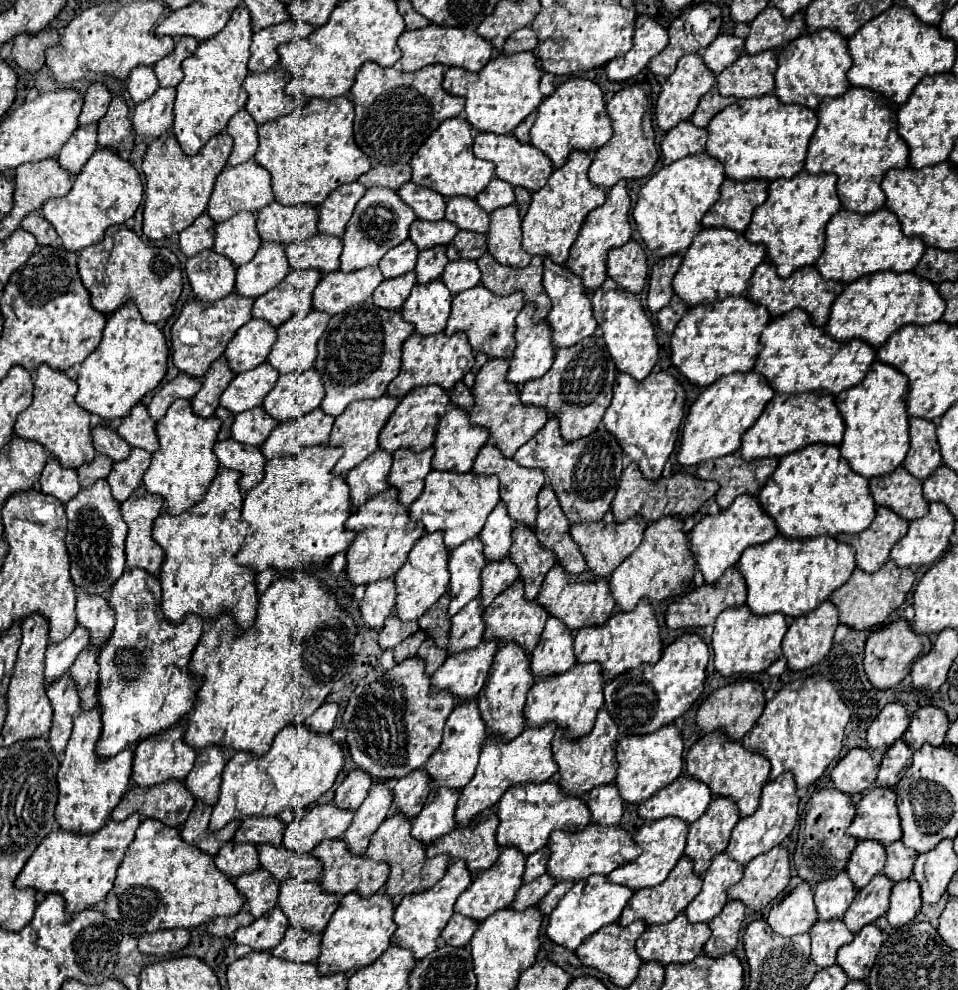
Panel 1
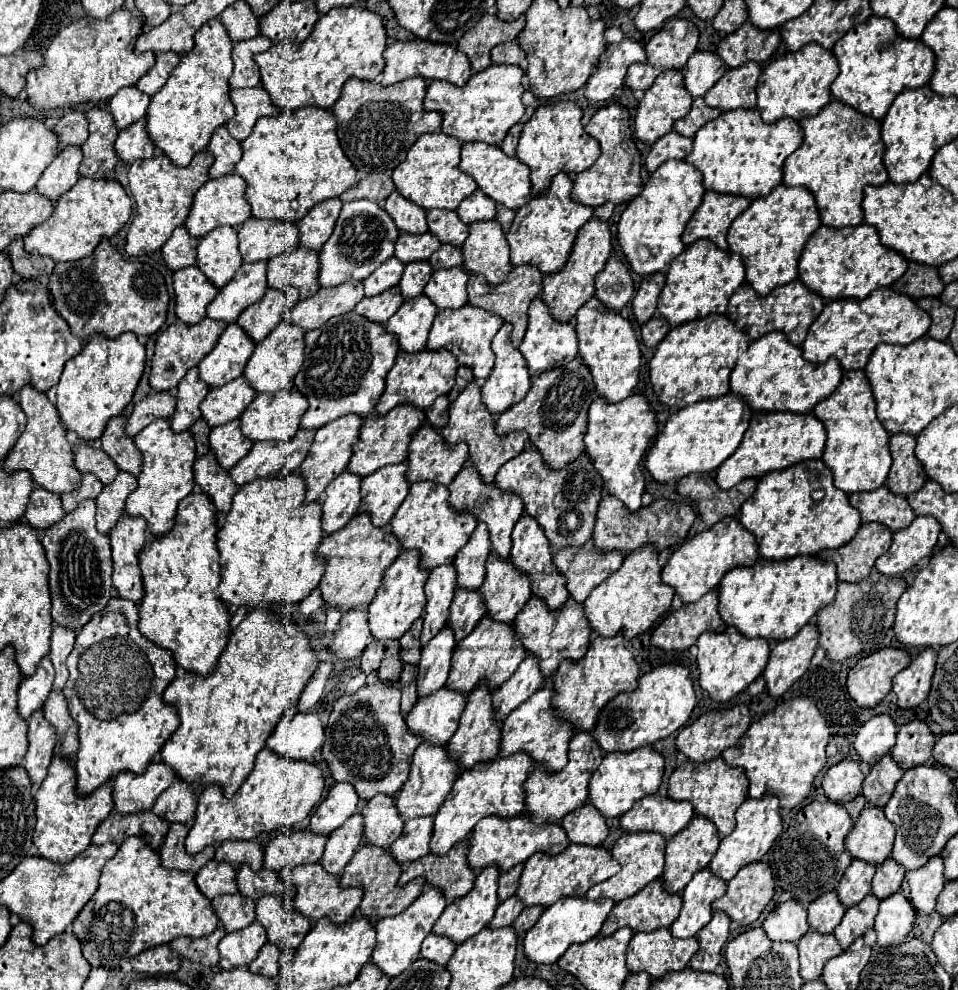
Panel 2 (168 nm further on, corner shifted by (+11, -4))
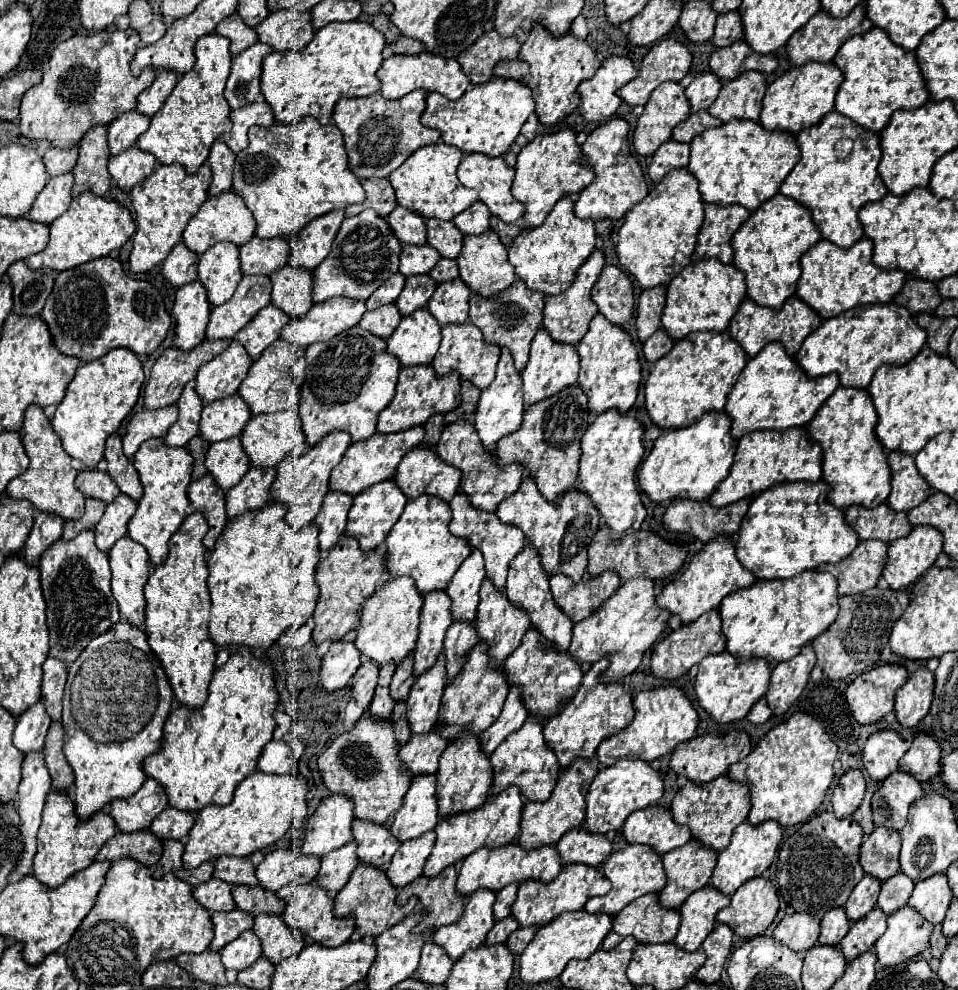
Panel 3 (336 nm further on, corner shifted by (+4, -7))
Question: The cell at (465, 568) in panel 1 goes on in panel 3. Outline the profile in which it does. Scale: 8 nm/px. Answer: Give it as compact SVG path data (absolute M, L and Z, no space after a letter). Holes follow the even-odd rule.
M436 591L424 597L424 605L420 611L420 637L414 649L414 675L420 677L436 663L442 641L452 625L452 617L448 611L448 595L446 591Z

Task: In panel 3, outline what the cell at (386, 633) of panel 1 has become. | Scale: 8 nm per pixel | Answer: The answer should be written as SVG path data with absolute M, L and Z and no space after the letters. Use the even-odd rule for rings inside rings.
M364 659L362 665L358 667L356 675L348 683L352 689L352 697L356 699L358 707L366 709L370 705L376 681L378 681L378 667L372 667L372 663L368 663L368 659Z

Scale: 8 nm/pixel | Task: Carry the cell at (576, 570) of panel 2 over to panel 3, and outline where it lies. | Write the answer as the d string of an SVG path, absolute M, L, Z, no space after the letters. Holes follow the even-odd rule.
M606 571L606 575L600 579L584 577L580 583L572 583L572 579L566 575L552 575L550 579L554 603L572 619L572 623L590 617L606 599L616 593L618 587L620 579L616 579L612 571Z

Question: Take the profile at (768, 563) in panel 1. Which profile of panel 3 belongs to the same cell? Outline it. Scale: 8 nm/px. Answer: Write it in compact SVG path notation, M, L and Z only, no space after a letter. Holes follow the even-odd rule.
M806 571L794 575L786 581L758 581L748 589L740 589L722 599L720 605L722 617L722 633L726 637L726 651L732 653L738 661L748 659L764 659L768 663L782 663L800 653L800 649L814 641L820 633L824 633L838 617L838 595L836 595L836 579L826 573Z

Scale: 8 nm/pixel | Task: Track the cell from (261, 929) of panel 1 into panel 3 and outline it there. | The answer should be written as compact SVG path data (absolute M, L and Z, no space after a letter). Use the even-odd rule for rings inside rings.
M244 931L238 939L220 949L220 959L226 969L246 969L260 957L260 939L252 931Z

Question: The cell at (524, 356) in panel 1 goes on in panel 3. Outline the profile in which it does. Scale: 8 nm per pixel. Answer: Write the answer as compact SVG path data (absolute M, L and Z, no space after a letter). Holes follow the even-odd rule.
M502 351L500 355L500 363L498 363L498 369L496 369L496 379L492 381L492 385L488 389L482 391L480 399L478 399L478 405L476 405L476 411L474 411L474 427L478 431L478 437L482 441L482 447L488 451L488 453L494 453L496 449L496 443L518 431L520 423L522 423L522 415L524 415L524 403L522 403L522 377L520 373L514 369L514 363L512 363L512 355L508 355L508 351Z

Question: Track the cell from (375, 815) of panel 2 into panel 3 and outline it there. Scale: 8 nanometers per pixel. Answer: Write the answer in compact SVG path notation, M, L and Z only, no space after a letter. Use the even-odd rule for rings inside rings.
M354 819L352 835L358 845L358 859L376 869L384 869L400 847L400 843L392 839L390 831L386 827L376 827L376 823L360 823L360 819Z

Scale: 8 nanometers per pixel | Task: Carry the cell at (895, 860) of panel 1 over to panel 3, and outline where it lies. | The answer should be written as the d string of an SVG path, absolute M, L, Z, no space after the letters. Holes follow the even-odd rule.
M898 873L892 879L882 883L882 891L878 897L878 907L886 913L892 915L894 911L898 911L900 907L904 907L908 903L908 897L914 889L914 881L908 879L908 875Z

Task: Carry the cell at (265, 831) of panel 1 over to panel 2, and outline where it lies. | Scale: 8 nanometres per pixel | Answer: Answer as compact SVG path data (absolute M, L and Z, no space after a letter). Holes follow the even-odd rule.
M225 840L219 844L215 858L231 864L247 862L253 870L263 868L263 850L257 840Z

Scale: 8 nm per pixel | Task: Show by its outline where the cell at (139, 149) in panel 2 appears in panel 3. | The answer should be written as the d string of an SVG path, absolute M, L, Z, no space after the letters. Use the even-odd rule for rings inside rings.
M130 147L128 151L124 151L124 155L116 155L108 163L112 179L126 193L130 193L136 185L144 183L144 179L152 175L154 167L156 167L156 157L140 151L138 147Z

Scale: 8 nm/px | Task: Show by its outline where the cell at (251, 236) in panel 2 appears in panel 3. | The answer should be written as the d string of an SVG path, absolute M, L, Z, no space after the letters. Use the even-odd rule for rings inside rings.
M256 239L240 247L240 269L242 275L270 275L288 263L288 241L286 239Z

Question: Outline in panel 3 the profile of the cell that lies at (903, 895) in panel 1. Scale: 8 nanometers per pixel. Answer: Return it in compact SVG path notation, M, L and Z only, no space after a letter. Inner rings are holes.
M908 905L902 907L900 911L896 911L896 915L890 915L888 917L888 929L886 929L886 933L874 945L876 957L878 957L880 965L882 967L894 967L894 965L900 965L902 961L906 961L910 957L918 957L928 947L932 929L934 929L934 925L924 921L922 915L912 911L912 907L908 907Z

